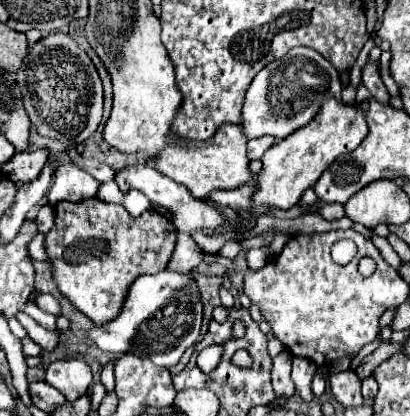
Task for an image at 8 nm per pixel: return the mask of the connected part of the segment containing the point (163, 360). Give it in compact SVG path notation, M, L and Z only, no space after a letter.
M164 269L154 275L142 275L134 281L128 291L126 303L116 317L100 327L92 327L88 337L102 351L110 353L134 353L150 357L158 367L174 367L184 351L198 341L202 319L204 319L202 295L192 273L178 273Z

